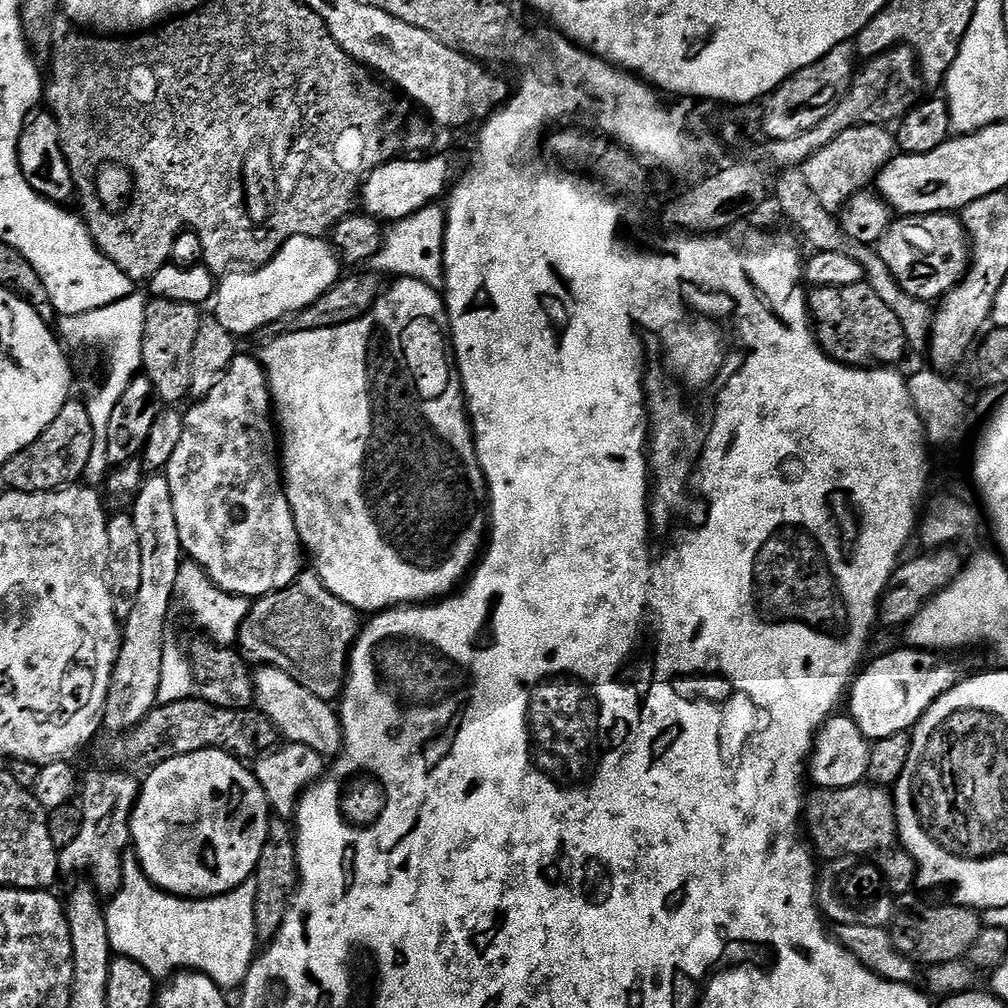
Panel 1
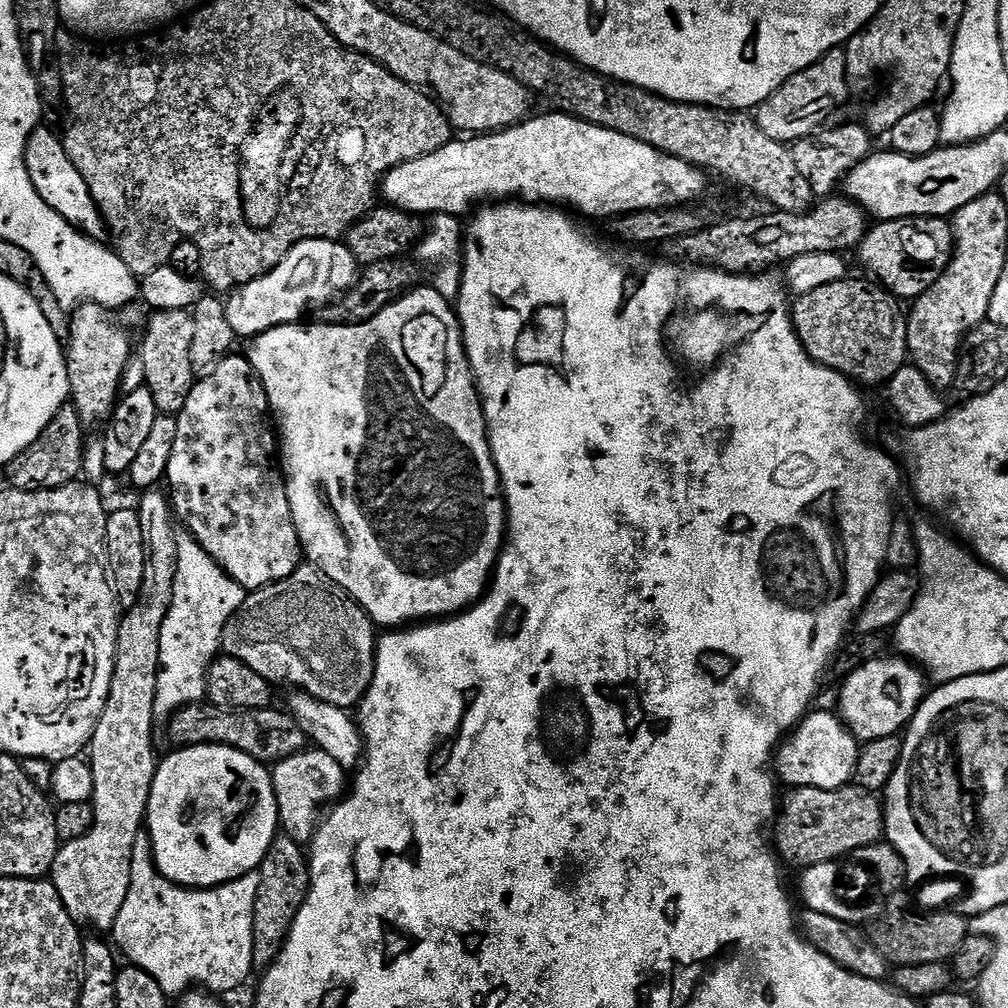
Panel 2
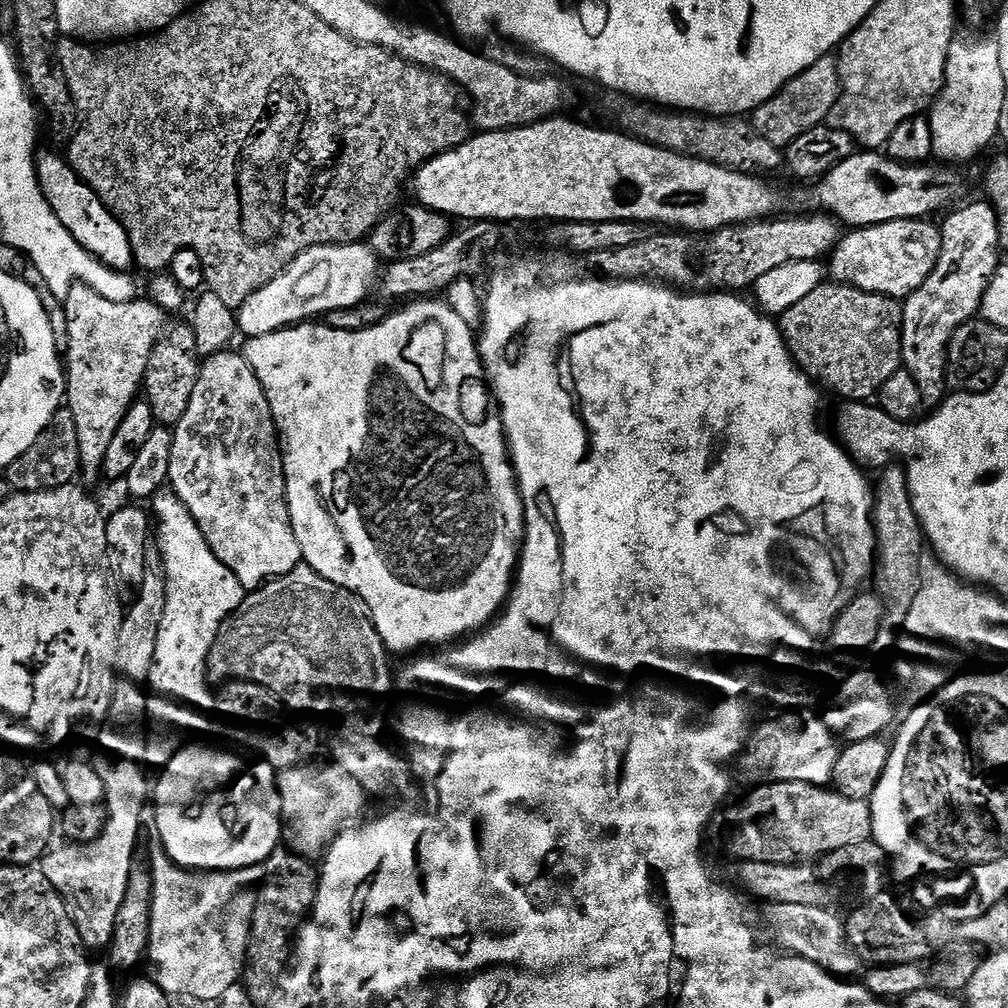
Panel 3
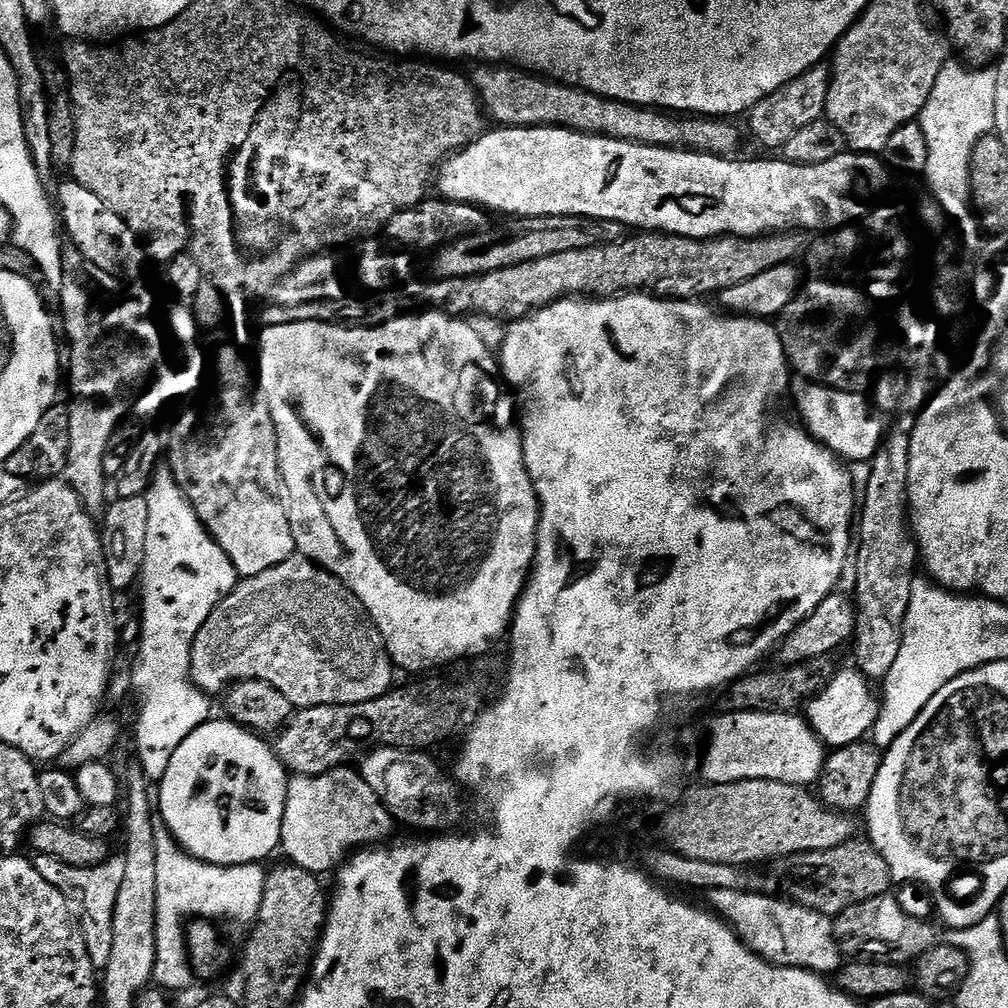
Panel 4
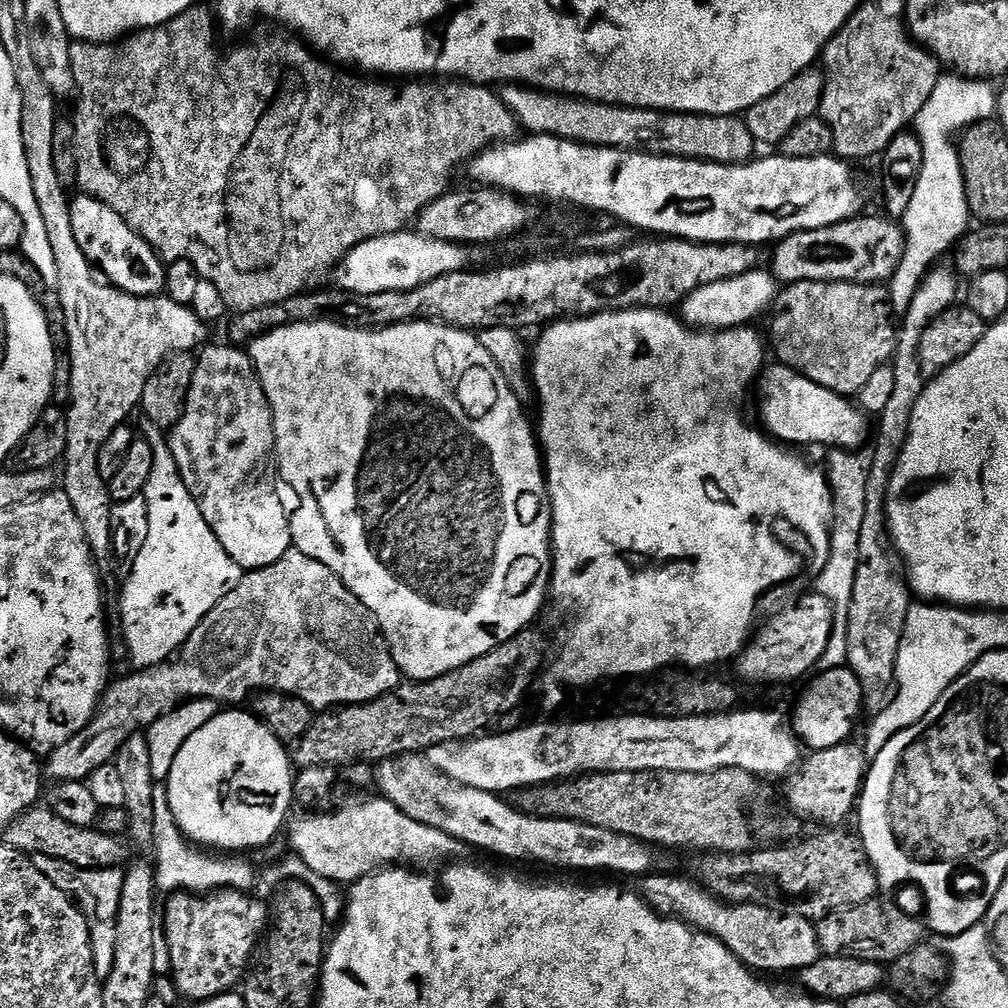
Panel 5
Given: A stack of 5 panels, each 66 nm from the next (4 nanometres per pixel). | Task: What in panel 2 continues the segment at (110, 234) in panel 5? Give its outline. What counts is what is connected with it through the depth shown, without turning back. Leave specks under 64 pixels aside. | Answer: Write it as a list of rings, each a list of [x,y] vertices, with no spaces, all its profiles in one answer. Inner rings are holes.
[[[47,126],[35,128],[28,139],[24,161],[26,170],[30,174],[30,182],[34,182],[34,190],[38,190],[42,202],[46,202],[50,210],[57,212],[66,223],[74,226],[84,235],[91,236],[93,240],[105,239],[104,215],[94,202],[86,186],[86,180],[82,178],[82,174],[78,174],[78,166],[70,162],[64,149],[63,139],[57,133],[55,136]]]

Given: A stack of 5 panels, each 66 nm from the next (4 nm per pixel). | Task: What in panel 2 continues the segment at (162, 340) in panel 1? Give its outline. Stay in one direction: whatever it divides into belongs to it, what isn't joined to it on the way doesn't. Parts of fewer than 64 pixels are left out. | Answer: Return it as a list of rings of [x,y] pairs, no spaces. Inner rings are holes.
[[[153,311],[144,332],[144,341],[138,344],[138,360],[144,371],[143,383],[154,394],[157,413],[176,416],[186,406],[194,383],[194,369],[190,362],[190,341],[194,339],[194,318],[191,311]]]

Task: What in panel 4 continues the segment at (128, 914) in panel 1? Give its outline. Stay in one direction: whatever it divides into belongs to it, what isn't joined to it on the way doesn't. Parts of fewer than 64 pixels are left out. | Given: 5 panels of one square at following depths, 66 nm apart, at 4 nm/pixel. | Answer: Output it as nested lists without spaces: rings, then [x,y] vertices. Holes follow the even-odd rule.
[[[149,783],[147,788],[149,803],[153,806],[151,810],[151,821],[153,823],[155,850],[157,851],[157,881],[158,899],[157,913],[155,915],[155,964],[153,981],[167,991],[184,990],[195,981],[195,973],[192,970],[191,960],[188,958],[187,947],[187,920],[210,919],[214,922],[226,920],[240,926],[249,927],[255,923],[258,910],[261,909],[262,896],[265,893],[265,878],[267,869],[254,863],[246,864],[212,864],[204,863],[200,859],[194,859],[184,851],[172,836],[172,832],[166,826],[159,808],[161,804],[161,788],[159,783]]]

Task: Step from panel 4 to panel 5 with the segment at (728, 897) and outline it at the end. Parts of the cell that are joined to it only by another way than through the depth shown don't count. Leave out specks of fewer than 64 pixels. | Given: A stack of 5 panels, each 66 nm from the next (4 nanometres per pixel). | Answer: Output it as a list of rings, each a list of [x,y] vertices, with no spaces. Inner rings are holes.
[[[649,874],[639,881],[639,891],[642,893],[645,900],[652,905],[652,908],[659,912],[661,916],[671,916],[673,920],[682,920],[689,928],[697,932],[705,932],[714,938],[718,938],[725,946],[737,956],[747,968],[751,968],[757,974],[768,974],[764,972],[792,972],[798,974],[806,966],[814,966],[814,962],[818,962],[822,955],[820,951],[820,943],[818,942],[818,934],[816,933],[816,924],[811,920],[802,918],[798,914],[785,914],[783,911],[774,908],[763,908],[761,904],[729,904],[727,900],[720,900],[717,896],[713,896],[707,888],[701,886],[699,883],[694,884],[690,880],[683,880],[680,876],[656,876],[657,874]]]

